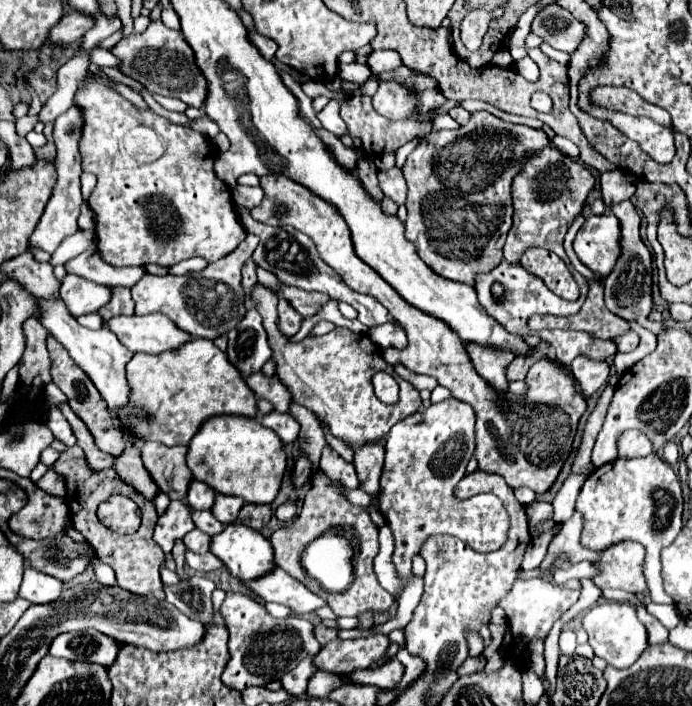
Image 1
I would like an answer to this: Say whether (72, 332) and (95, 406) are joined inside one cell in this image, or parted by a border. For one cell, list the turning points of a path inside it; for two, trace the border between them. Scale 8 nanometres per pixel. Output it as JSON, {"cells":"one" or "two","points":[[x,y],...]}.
{"cells":"two","points":[[48,335],[54,337],[67,349],[71,359],[89,376],[101,397],[105,399],[109,411],[113,414]]}

